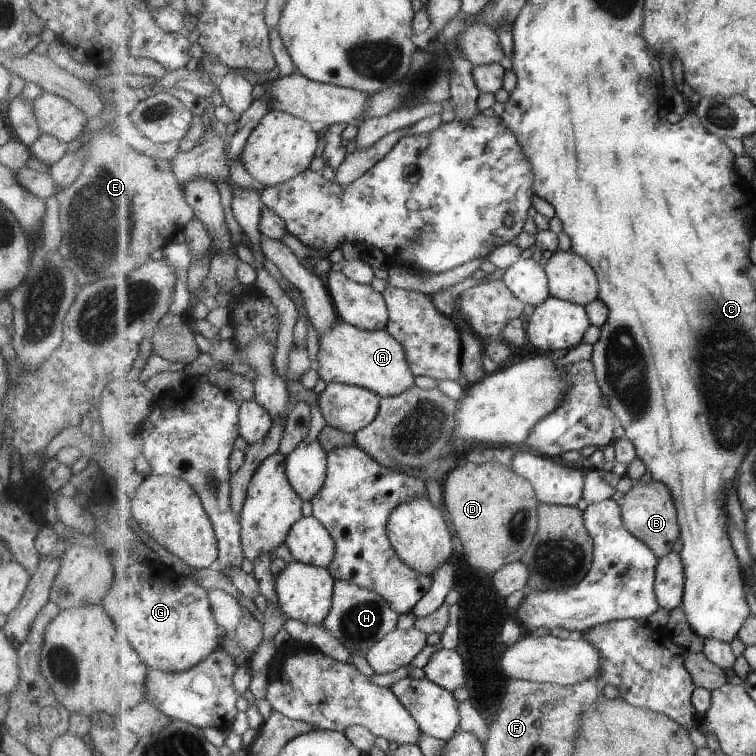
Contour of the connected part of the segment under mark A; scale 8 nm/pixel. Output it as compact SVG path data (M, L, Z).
M340 318L333 328L318 339L316 369L325 384L343 383L369 388L381 397L396 396L415 386L405 348L389 332L361 330Z

